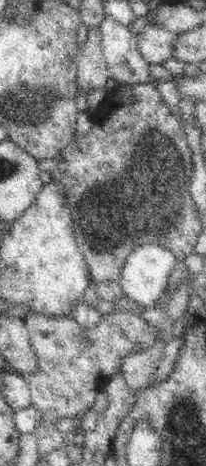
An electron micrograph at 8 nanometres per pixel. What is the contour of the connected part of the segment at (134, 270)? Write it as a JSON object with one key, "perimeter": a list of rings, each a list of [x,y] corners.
{"perimeter":[[[143,243],[135,251],[129,253],[118,282],[122,287],[122,292],[129,300],[134,301],[141,308],[152,308],[166,297],[166,289],[169,285],[170,277],[176,272],[178,259],[172,251],[157,245],[156,243]]]}

